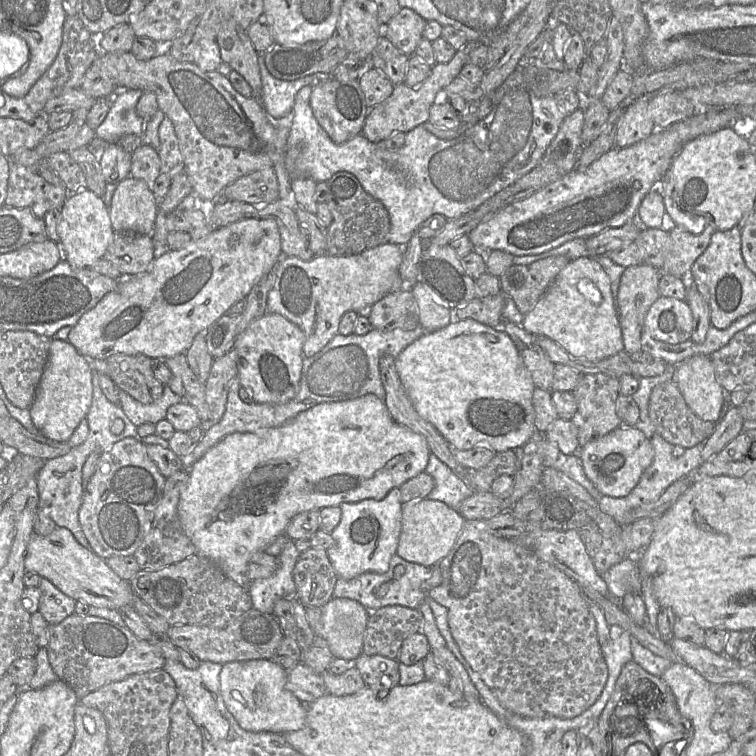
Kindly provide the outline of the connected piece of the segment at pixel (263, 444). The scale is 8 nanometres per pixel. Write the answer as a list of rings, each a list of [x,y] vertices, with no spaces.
[[[369,393],[361,397],[339,401],[322,402],[310,409],[297,414],[282,425],[271,428],[260,428],[254,432],[235,432],[228,434],[211,447],[188,472],[189,481],[180,494],[178,516],[186,535],[191,539],[199,554],[215,563],[222,572],[243,586],[251,582],[246,576],[248,562],[257,552],[264,552],[277,536],[285,534],[289,521],[297,514],[310,510],[320,510],[325,507],[339,506],[347,502],[360,502],[365,499],[381,500],[392,488],[399,488],[407,480],[426,470],[431,454],[426,439],[410,429],[396,423],[390,416],[386,405],[374,394]]]

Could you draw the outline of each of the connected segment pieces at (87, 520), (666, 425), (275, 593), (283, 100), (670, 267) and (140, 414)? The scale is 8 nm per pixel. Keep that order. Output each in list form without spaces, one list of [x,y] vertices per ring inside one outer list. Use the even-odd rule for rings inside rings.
[[[138,437],[124,438],[100,455],[95,472],[84,485],[78,513],[81,529],[97,556],[104,560],[113,556],[133,556],[153,520],[154,512],[163,495],[165,481],[166,477],[149,458],[146,445]]]
[[[674,380],[653,388],[649,399],[649,416],[655,427],[655,433],[673,446],[682,446],[685,449],[705,442],[716,425],[714,422],[702,420],[689,408]]]
[[[289,539],[280,555],[278,555],[278,568],[270,577],[253,580],[248,588],[252,607],[272,614],[277,600],[284,598],[291,600],[296,594],[293,580],[293,569],[300,553],[294,542]]]
[[[263,53],[258,54],[258,66],[262,83],[260,102],[272,120],[288,116],[292,112],[296,94],[300,89],[330,77],[330,74],[316,73],[293,81],[279,80],[267,70]]]
[[[676,224],[670,231],[669,250],[665,256],[661,274],[682,278],[695,260],[708,247],[715,227],[707,224],[700,234],[694,234],[682,225]]]
[[[168,384],[164,385],[161,397],[151,404],[142,404],[136,401],[120,388],[118,388],[118,395],[119,405],[137,427],[143,423],[156,424],[165,419],[168,408],[183,400],[171,390]]]

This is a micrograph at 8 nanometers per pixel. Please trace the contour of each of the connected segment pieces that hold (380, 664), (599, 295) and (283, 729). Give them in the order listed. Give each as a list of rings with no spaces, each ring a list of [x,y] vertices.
[[[360,654],[354,662],[355,667],[360,672],[364,682],[375,691],[389,693],[390,689],[399,684],[400,672],[397,659],[389,659],[381,655]]]
[[[595,257],[570,260],[534,308],[524,315],[521,327],[534,336],[550,338],[579,359],[598,361],[624,350],[610,278]]]
[[[271,659],[225,663],[219,679],[224,703],[244,730],[284,734],[305,726],[306,704],[287,689],[287,670]]]

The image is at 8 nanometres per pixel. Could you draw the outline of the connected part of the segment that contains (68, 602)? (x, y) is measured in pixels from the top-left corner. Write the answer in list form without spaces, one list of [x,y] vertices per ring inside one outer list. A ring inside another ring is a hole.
[[[41,577],[38,588],[40,591],[38,611],[49,625],[58,624],[74,614],[76,601],[65,595],[48,579]]]

